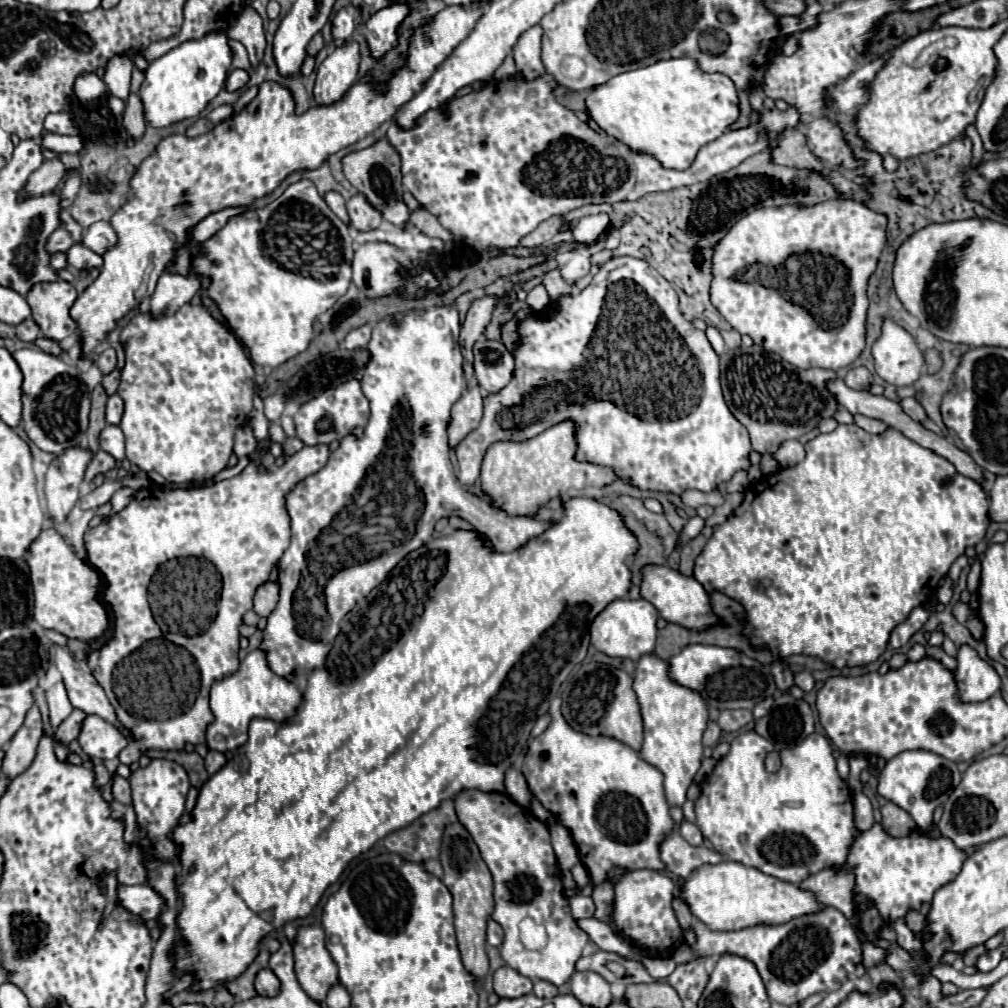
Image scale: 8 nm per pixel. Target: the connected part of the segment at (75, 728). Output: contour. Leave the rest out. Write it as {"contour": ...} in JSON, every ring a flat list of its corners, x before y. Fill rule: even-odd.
{"contour":[[74,709,74,711,70,713,70,717,66,717,66,719,60,723,60,727,54,731,54,739,56,739,58,743,62,743,62,745,68,745,70,741,74,741,74,739,78,737,78,731,80,731,80,725,82,725,82,719,84,719,84,717,86,717,84,711]]}

